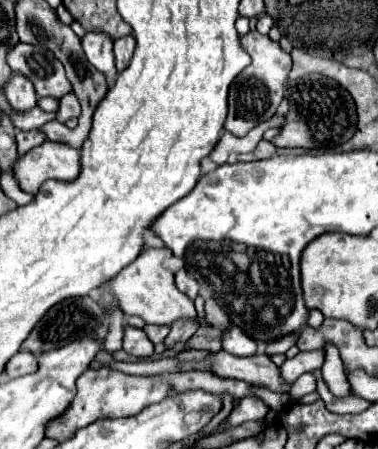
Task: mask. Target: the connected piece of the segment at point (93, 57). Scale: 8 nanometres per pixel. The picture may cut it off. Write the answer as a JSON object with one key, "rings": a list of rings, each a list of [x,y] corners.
{"rings":[[[98,30],[86,32],[86,36],[82,38],[82,48],[84,54],[88,58],[88,62],[104,72],[106,76],[114,76],[116,68],[114,68],[114,52],[112,52],[112,38],[108,34],[102,34]]]}

